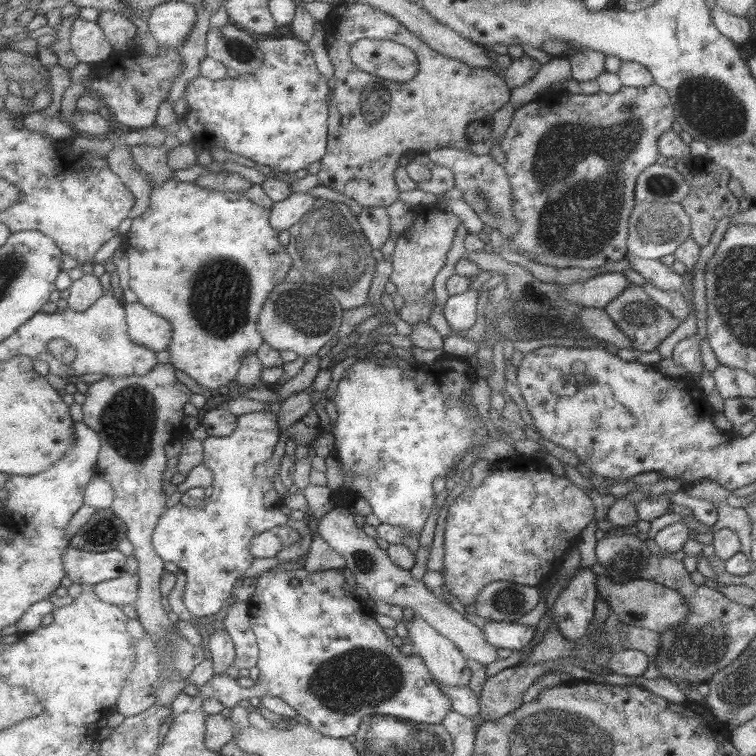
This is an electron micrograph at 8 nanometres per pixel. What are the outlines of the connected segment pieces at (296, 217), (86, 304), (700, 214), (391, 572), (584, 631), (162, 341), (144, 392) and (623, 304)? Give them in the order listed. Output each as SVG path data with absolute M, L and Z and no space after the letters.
M308 192L294 193L290 198L275 203L273 215L271 216L271 224L279 232L290 230L308 212L315 210L315 204L318 199L318 197L314 197Z
M89 269L86 270L85 275L81 279L73 283L70 291L68 308L78 312L92 308L100 298L110 293L102 286L100 277L95 276Z
M692 154L676 159L674 168L690 185L690 192L679 202L691 220L690 238L694 239L700 247L704 247L710 242L710 236L716 230L718 221L724 216L731 216L740 211L738 199L728 188L731 172L706 156Z
M337 506L324 516L318 530L340 554L346 557L349 569L357 577L358 585L366 588L375 602L382 600L388 604L412 609L416 616L425 618L440 634L456 644L467 659L484 665L499 660L498 647L486 640L484 631L466 617L462 617L450 605L436 598L421 580L414 580L409 570L394 564L386 550L380 548L377 537L368 536L364 527L356 524L356 517L356 512L350 507Z
M590 568L580 571L577 569L574 577L554 602L552 623L558 625L566 640L580 642L589 634L599 598L596 588L597 576Z
M140 300L127 303L128 326L132 340L148 346L156 352L171 348L174 340L174 324L153 308L142 304Z
M172 363L157 364L150 374L146 376L120 376L106 377L99 382L94 382L90 386L90 393L87 395L88 400L84 405L84 420L92 427L97 429L102 435L104 441L102 455L99 459L99 473L108 482L111 482L116 489L116 500L112 506L117 515L121 516L129 526L128 540L134 545L134 554L139 561L138 573L141 576L140 599L136 604L138 619L142 622L147 633L153 636L159 652L161 652L161 664L163 664L162 680L163 683L159 688L157 704L162 706L172 706L174 701L180 696L186 686L189 685L188 679L173 666L173 654L175 654L175 642L173 638L179 634L177 622L174 622L168 611L164 608L162 597L162 583L165 577L166 560L155 547L155 532L158 528L162 517L167 513L169 495L165 494L164 472L168 470L168 454L166 446L170 442L178 440L181 436L187 434L188 426L186 420L186 406L192 400L194 392L190 386L180 382L176 374L176 366Z
M632 282L603 309L612 318L618 329L622 330L622 333L632 341L637 353L655 351L667 336L670 336L682 323L668 310L662 308L662 305L654 302L643 289L643 285Z

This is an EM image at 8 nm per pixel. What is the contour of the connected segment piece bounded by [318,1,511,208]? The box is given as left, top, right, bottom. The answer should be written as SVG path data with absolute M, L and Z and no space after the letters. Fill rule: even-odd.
M342 1L333 7L326 20L326 46L336 68L335 77L338 81L330 101L332 110L329 153L322 161L318 176L320 184L353 198L364 208L387 207L398 200L400 192L394 180L394 171L398 168L398 160L402 158L402 154L408 154L408 150L416 150L416 154L422 154L448 146L468 151L473 141L468 137L466 128L473 121L486 121L486 116L493 116L511 99L511 88L506 84L505 77L483 68L472 68L439 53L437 49L430 48L425 41L412 34L398 20L368 3ZM364 38L394 40L397 44L411 48L420 64L414 79L400 83L362 70L354 62L351 52L353 46Z

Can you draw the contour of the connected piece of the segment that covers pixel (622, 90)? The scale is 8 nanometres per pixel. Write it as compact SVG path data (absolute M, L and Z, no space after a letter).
M656 83L641 87L622 85L615 93L573 94L556 90L548 92L545 97L523 104L512 114L512 121L506 134L501 139L501 150L506 154L506 168L511 186L512 210L519 222L519 229L508 238L507 250L523 254L532 262L547 264L554 268L602 268L608 262L618 262L627 257L627 240L629 237L629 218L635 207L635 186L638 175L650 164L654 164L659 154L658 137L670 129L676 121L674 105L667 90Z

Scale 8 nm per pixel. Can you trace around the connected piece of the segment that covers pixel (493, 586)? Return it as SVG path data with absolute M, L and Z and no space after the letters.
M495 580L480 590L476 601L478 616L514 623L540 602L539 587L510 580Z

